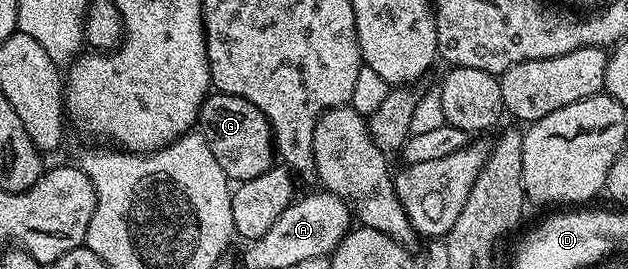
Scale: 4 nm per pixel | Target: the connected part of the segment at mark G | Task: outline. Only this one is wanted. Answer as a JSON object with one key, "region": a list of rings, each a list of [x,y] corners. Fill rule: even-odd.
{"region":[[[217,91],[211,92],[202,105],[200,132],[208,147],[212,147],[216,163],[220,163],[231,182],[241,183],[256,179],[256,175],[264,175],[275,164],[274,130],[260,111],[260,107],[248,103],[248,99]]]}

